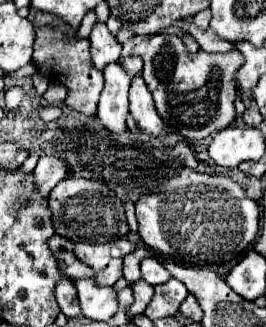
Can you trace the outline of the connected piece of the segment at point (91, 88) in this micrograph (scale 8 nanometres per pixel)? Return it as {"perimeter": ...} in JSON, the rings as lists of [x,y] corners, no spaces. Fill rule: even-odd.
{"perimeter":[[[41,28],[37,30],[37,38],[35,38],[35,52],[33,52],[33,60],[37,66],[49,62],[53,66],[53,76],[67,86],[69,96],[65,98],[65,104],[77,112],[83,112],[87,116],[95,116],[97,114],[97,100],[99,94],[103,90],[103,74],[93,66],[91,54],[89,54],[89,42],[87,40],[77,40],[77,38],[69,38],[57,30],[51,28]]]}

